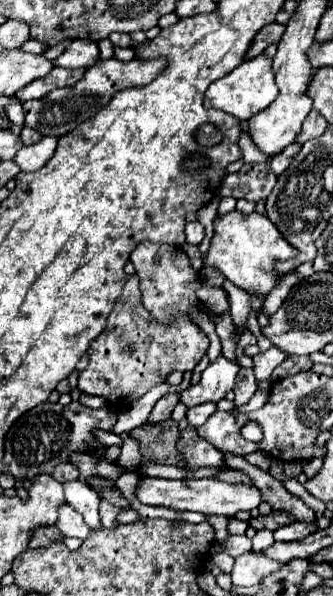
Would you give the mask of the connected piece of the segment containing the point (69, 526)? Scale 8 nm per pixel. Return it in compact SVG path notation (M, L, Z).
M63 505L59 511L59 519L57 519L57 529L63 531L65 537L75 537L85 541L91 533L91 529L83 523L83 517L69 505Z

